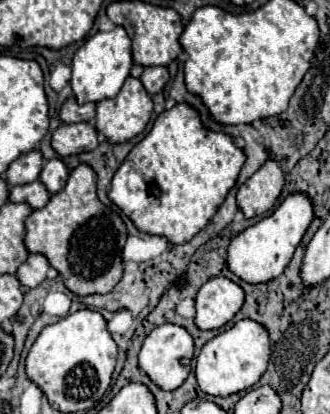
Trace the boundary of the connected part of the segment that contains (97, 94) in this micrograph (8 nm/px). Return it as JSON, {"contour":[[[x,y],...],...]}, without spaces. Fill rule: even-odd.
{"contour":[[[116,27],[116,29],[106,31],[106,33],[98,31],[96,35],[88,37],[72,59],[70,87],[74,91],[78,105],[84,105],[90,101],[98,103],[104,99],[112,99],[120,91],[126,77],[130,75],[130,69],[132,69],[130,37],[126,35],[126,31],[122,27]]]}

